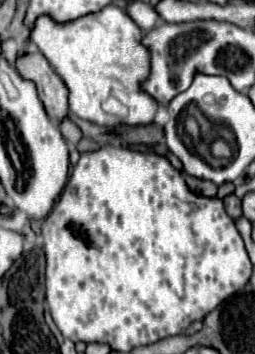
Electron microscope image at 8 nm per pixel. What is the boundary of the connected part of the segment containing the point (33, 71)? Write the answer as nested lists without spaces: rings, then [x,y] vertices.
[[[30,50],[16,60],[16,68],[22,78],[32,80],[38,88],[38,96],[48,112],[50,118],[56,122],[68,116],[68,90],[50,62],[44,58],[42,52]]]

